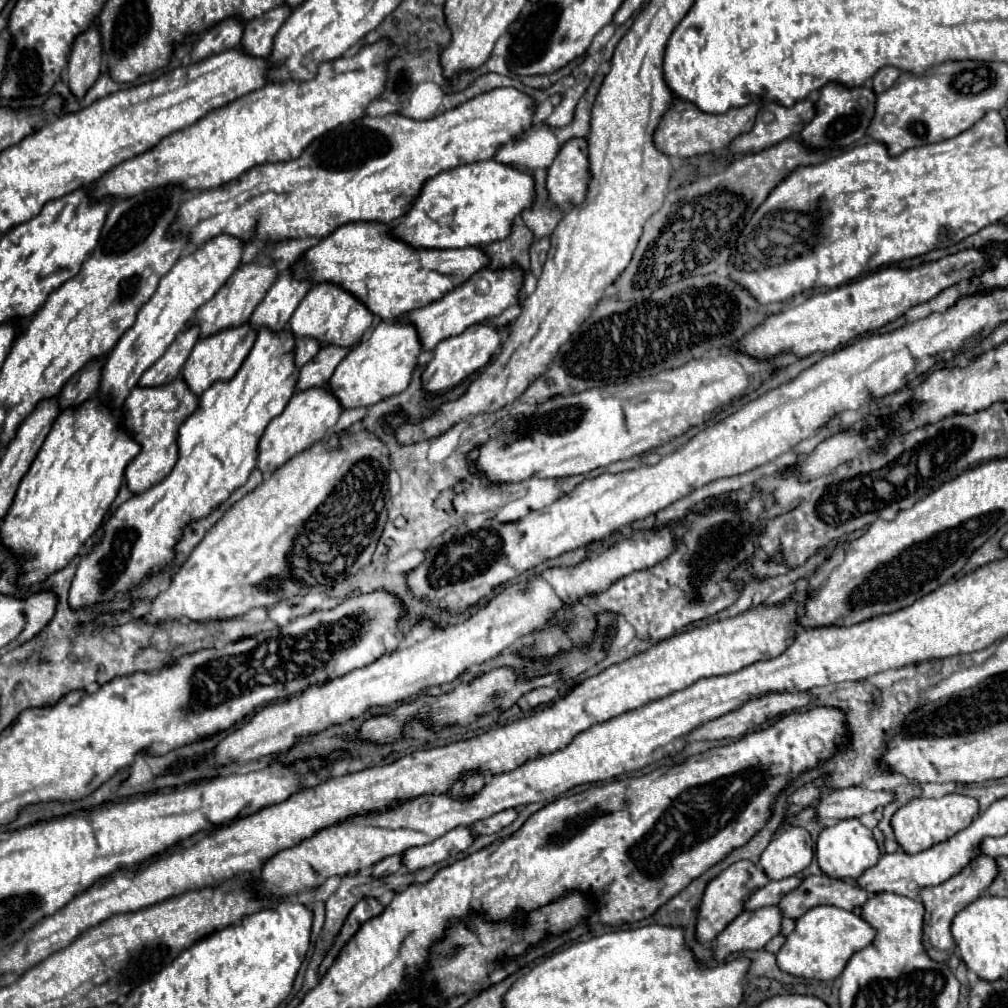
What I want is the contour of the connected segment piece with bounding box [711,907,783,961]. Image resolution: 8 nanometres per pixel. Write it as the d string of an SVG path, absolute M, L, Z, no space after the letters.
M763 907L757 911L739 913L715 939L713 957L715 961L727 959L737 951L759 951L775 937L781 929L781 911L777 907Z

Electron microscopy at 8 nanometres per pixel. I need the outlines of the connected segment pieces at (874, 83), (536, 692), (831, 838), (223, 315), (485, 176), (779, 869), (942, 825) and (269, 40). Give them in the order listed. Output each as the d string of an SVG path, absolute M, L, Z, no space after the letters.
M883 67L883 69L879 69L879 71L873 75L873 79L871 79L871 89L873 89L875 93L883 93L885 89L889 89L889 87L897 81L897 77L899 77L899 69L895 69L895 67Z
M539 687L539 689L531 689L531 691L525 693L523 697L519 697L517 705L519 705L523 711L531 711L531 709L535 709L535 707L541 707L541 705L551 703L555 697L557 697L557 689L555 689L555 687Z
M843 819L819 833L815 855L825 875L835 879L857 879L867 867L873 867L879 861L879 847L873 839L871 829L861 825L859 819Z
M249 263L241 269L237 269L227 283L215 293L215 297L211 301L207 301L205 305L201 305L197 309L197 315L193 321L187 323L187 327L197 325L199 327L199 337L211 337L215 333L219 333L219 329L231 329L231 325L243 325L249 321L253 309L263 301L263 297L267 295L269 287L275 283L277 279L277 267L275 265L257 265L257 263Z
M477 161L471 165L461 165L459 169L443 171L439 177L433 177L423 185L423 193L415 197L415 205L403 215L403 221L393 225L391 235L415 249L463 249L475 247L481 243L493 243L505 239L511 233L513 219L527 207L531 207L531 199L535 197L533 177L515 167L497 163L497 161Z
M787 827L777 833L761 853L761 867L769 879L793 877L809 867L813 859L813 841L807 829Z
M951 793L951 795L943 795L941 799L913 799L907 805L899 807L891 819L891 827L895 833L895 839L899 843L899 847L913 855L919 851L925 851L937 843L947 841L949 837L953 837L955 833L963 831L973 817L979 813L979 803L973 797L967 795L959 795L959 793Z
M281 5L265 13L261 19L249 21L245 25L243 37L241 37L241 49L243 53L251 57L267 57L273 49L273 37L283 25L283 21L291 15L291 9Z

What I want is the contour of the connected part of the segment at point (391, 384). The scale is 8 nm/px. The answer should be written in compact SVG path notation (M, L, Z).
M381 321L357 347L347 353L327 385L331 385L331 393L339 397L339 405L343 405L343 409L375 405L381 399L407 389L419 353L421 343L413 325L405 321Z

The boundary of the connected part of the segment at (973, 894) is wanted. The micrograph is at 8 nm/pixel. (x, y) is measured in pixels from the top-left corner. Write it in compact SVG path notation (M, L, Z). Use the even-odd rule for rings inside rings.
M977 855L975 859L969 861L967 867L963 867L957 875L953 875L951 879L947 879L945 883L937 885L937 887L925 887L921 891L921 901L925 905L925 923L923 923L923 945L925 945L925 951L927 955L933 959L933 961L939 961L939 963L945 963L953 951L955 951L955 939L951 935L951 921L953 917L965 909L971 901L979 899L985 889L991 885L991 881L997 877L997 865L995 865L995 859L993 857L987 857L987 855Z

